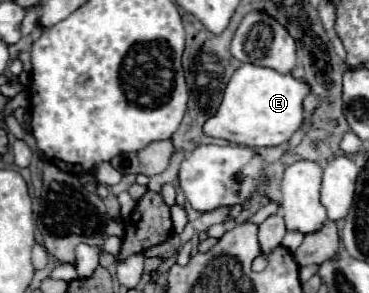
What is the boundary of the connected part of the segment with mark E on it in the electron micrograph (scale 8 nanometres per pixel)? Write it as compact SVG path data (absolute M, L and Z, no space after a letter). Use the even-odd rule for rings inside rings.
M243 64L227 82L223 100L217 112L205 120L203 132L205 136L251 148L285 144L303 122L303 98L307 94L309 86L303 80L295 80L291 74L279 74L271 68Z

